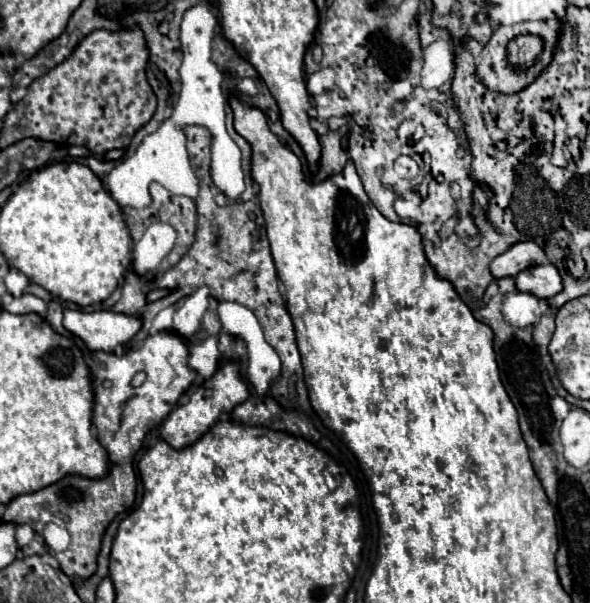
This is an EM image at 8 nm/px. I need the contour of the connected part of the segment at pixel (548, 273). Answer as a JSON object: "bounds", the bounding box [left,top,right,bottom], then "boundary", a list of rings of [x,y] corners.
{"bounds":[516,264,564,298],"boundary":[[[540,264],[522,270],[516,276],[516,288],[538,298],[552,298],[564,288],[564,282],[554,264]]]}

